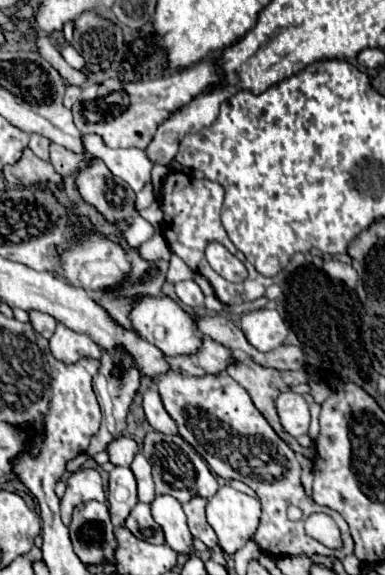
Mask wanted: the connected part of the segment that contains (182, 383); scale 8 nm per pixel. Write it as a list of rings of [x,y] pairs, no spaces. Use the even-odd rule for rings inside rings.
[[[168,369],[166,373],[158,375],[158,379],[154,383],[156,383],[156,389],[160,393],[160,399],[168,411],[168,415],[178,425],[178,433],[206,459],[210,471],[226,481],[230,481],[230,479],[244,481],[246,485],[250,485],[258,493],[258,499],[262,501],[262,517],[260,517],[260,525],[256,531],[256,541],[262,547],[262,551],[266,551],[272,557],[298,555],[298,553],[306,553],[306,555],[322,553],[322,555],[334,555],[338,559],[344,559],[348,553],[352,553],[354,541],[348,533],[346,521],[342,519],[340,513],[336,513],[328,507],[320,507],[310,497],[304,495],[304,489],[300,483],[300,463],[296,459],[296,453],[274,433],[274,429],[268,425],[268,421],[262,417],[262,413],[254,407],[252,399],[248,397],[248,393],[242,385],[232,381],[232,377],[228,377],[228,373],[216,373],[216,377],[192,377],[180,369]],[[290,505],[296,505],[302,509],[304,515],[300,521],[290,521],[286,517],[286,509]],[[312,513],[326,513],[336,521],[336,525],[340,527],[340,533],[342,533],[342,547],[340,549],[330,549],[330,547],[318,543],[316,539],[312,539],[310,535],[306,535],[304,521]]]

